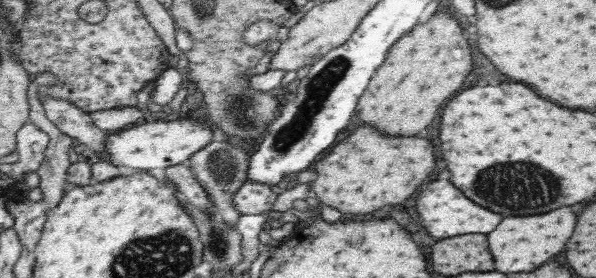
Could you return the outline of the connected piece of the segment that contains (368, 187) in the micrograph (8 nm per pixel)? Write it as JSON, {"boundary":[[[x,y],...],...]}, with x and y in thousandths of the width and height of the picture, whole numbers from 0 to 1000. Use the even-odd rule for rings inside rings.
{"boundary":[[[604,446],[591,482],[557,532],[547,568],[529,583],[530,647],[523,683],[532,709],[574,763],[617,770],[644,734],[685,719],[728,619],[728,518],[705,489],[654,489],[617,446]]]}

